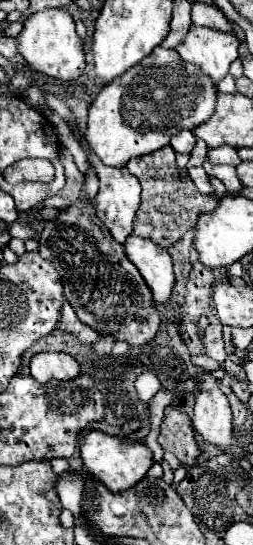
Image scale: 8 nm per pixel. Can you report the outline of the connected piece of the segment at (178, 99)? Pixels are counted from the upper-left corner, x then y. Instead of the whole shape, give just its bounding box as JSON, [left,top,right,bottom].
[85,47,217,167]

